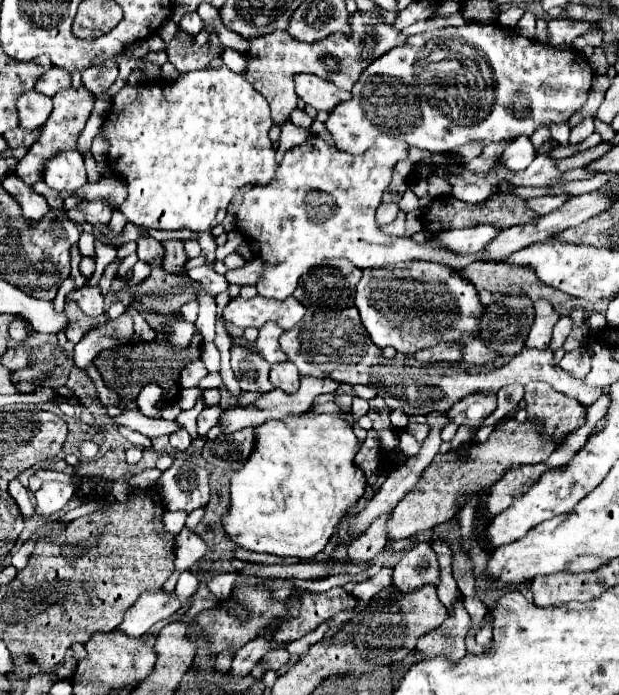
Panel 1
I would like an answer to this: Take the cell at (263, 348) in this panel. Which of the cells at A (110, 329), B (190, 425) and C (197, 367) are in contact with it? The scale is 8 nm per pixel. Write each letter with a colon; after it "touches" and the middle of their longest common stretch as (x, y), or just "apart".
A: apart
B: apart
C: apart

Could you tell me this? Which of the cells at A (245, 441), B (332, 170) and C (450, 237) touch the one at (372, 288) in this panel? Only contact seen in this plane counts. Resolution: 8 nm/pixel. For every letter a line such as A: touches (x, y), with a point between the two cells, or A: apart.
A: apart
B: touches (413, 260)
C: apart

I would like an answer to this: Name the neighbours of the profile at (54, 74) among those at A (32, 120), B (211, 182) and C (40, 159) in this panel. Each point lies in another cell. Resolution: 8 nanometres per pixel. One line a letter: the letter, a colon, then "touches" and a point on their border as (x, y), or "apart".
A: touches (42, 93)
B: apart
C: touches (61, 90)

